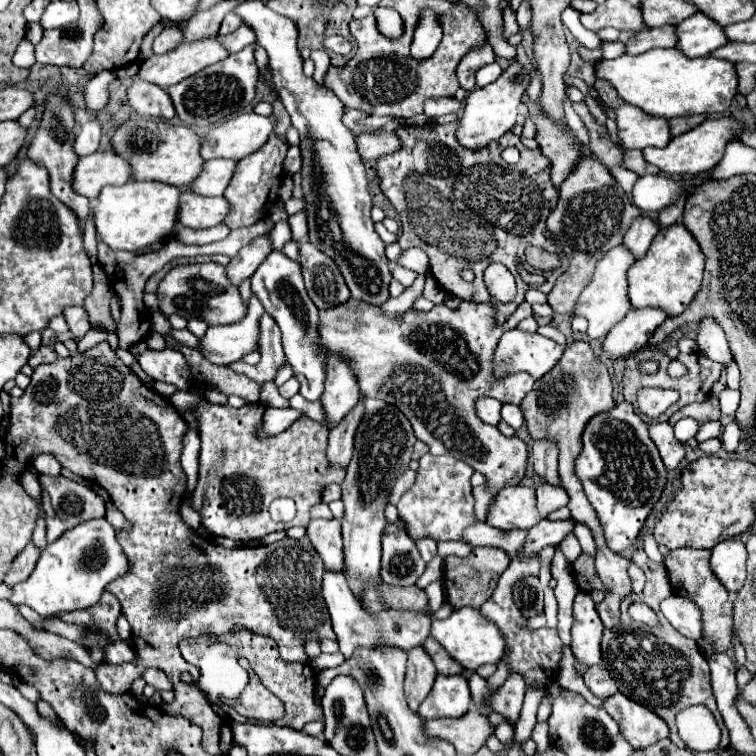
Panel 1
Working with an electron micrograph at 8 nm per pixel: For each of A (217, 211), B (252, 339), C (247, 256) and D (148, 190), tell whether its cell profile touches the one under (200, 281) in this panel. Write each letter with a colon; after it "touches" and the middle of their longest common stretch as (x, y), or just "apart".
A: apart
B: touches (234, 323)
C: touches (230, 277)
D: apart

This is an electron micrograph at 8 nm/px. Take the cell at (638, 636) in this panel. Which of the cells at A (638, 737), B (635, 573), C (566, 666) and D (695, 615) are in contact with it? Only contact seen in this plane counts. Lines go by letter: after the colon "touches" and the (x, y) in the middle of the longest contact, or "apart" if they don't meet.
A: touches (647, 709)
B: touches (644, 577)
C: apart
D: touches (671, 623)

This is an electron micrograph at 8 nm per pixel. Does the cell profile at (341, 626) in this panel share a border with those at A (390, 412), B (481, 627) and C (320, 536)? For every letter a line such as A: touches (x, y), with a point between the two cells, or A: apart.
A: touches (351, 588)
B: touches (430, 626)
C: touches (334, 572)

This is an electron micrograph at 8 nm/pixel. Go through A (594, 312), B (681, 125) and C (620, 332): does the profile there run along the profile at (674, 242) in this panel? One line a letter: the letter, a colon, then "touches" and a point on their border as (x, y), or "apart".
A: touches (628, 283)
B: apart
C: touches (655, 307)

